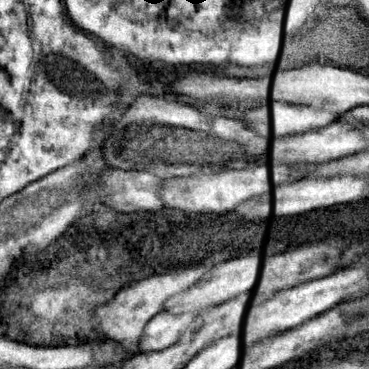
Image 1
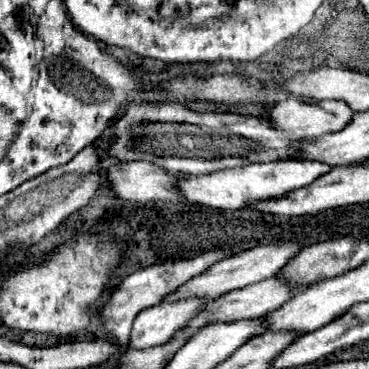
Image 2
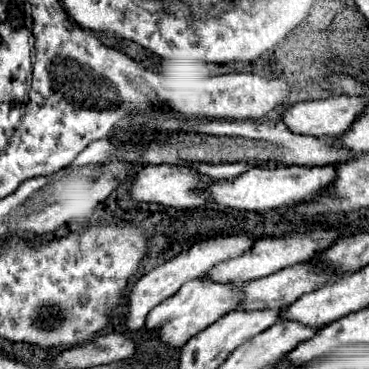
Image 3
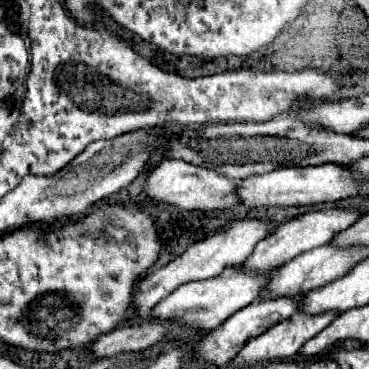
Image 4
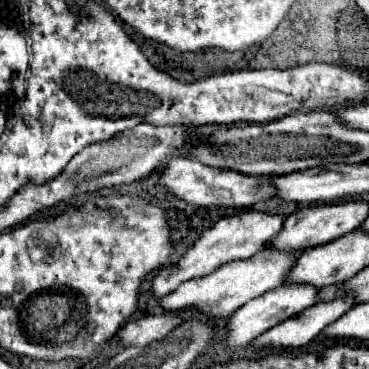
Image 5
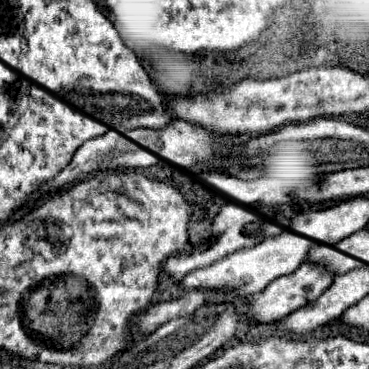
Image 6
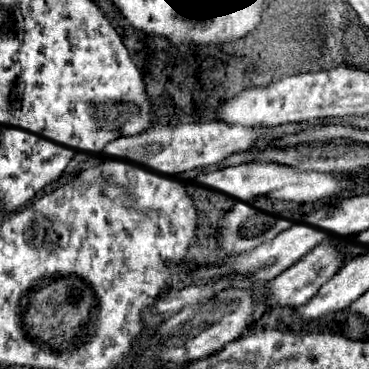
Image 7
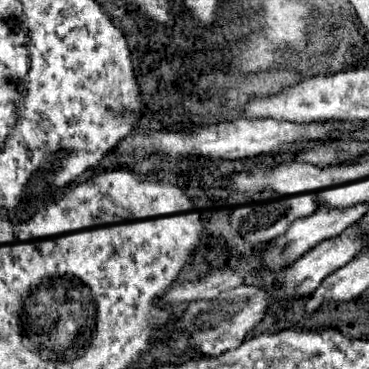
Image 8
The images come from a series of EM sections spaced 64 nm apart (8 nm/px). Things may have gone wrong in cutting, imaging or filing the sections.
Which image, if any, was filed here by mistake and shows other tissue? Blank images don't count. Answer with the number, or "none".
none

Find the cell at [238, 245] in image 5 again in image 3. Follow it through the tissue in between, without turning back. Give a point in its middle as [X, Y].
[162, 283]

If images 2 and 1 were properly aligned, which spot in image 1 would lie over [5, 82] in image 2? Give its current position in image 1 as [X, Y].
[4, 81]

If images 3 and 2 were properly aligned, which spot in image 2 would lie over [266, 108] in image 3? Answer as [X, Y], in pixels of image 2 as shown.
[266, 104]

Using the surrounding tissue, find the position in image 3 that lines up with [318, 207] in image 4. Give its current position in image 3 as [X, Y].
[322, 215]

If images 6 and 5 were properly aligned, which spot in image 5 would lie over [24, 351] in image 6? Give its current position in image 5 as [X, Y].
[21, 357]

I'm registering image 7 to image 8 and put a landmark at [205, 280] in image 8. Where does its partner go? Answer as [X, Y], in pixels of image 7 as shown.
[208, 278]

